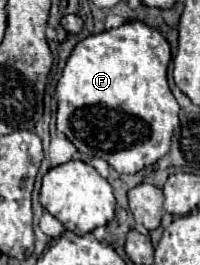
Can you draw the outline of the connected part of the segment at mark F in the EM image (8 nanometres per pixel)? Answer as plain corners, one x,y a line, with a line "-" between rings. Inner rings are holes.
131,20
119,28
103,30
77,42
63,74
57,82
57,130
63,132
87,158
99,156
119,174
135,174
171,148
173,128
179,124
179,104
167,84
167,66
171,60
169,42
149,24

